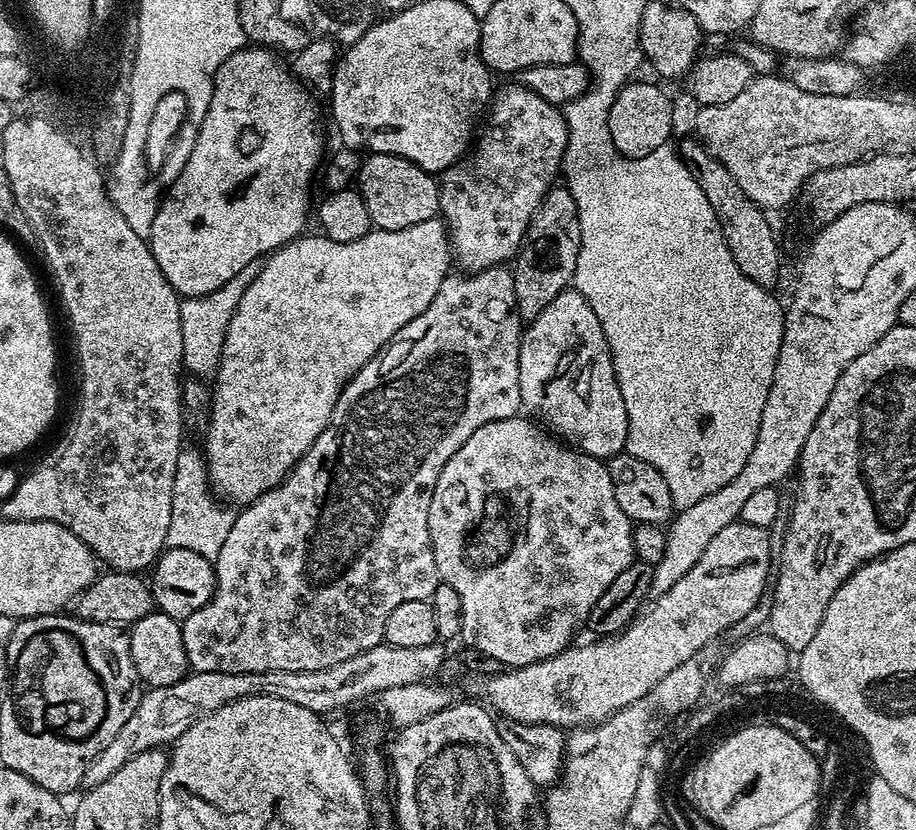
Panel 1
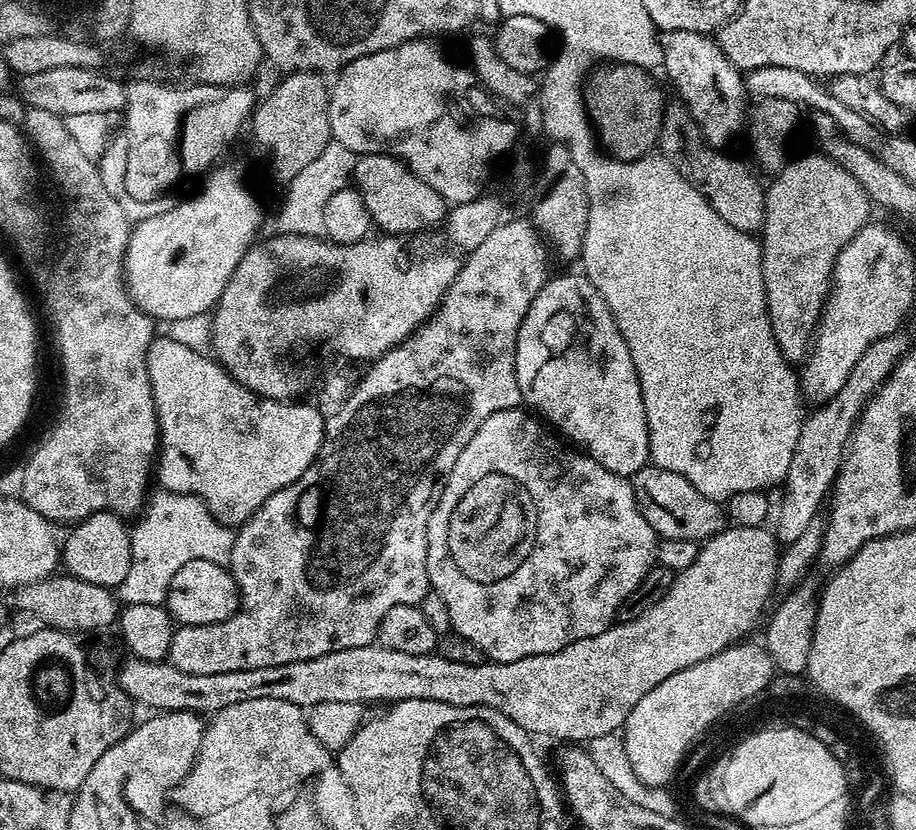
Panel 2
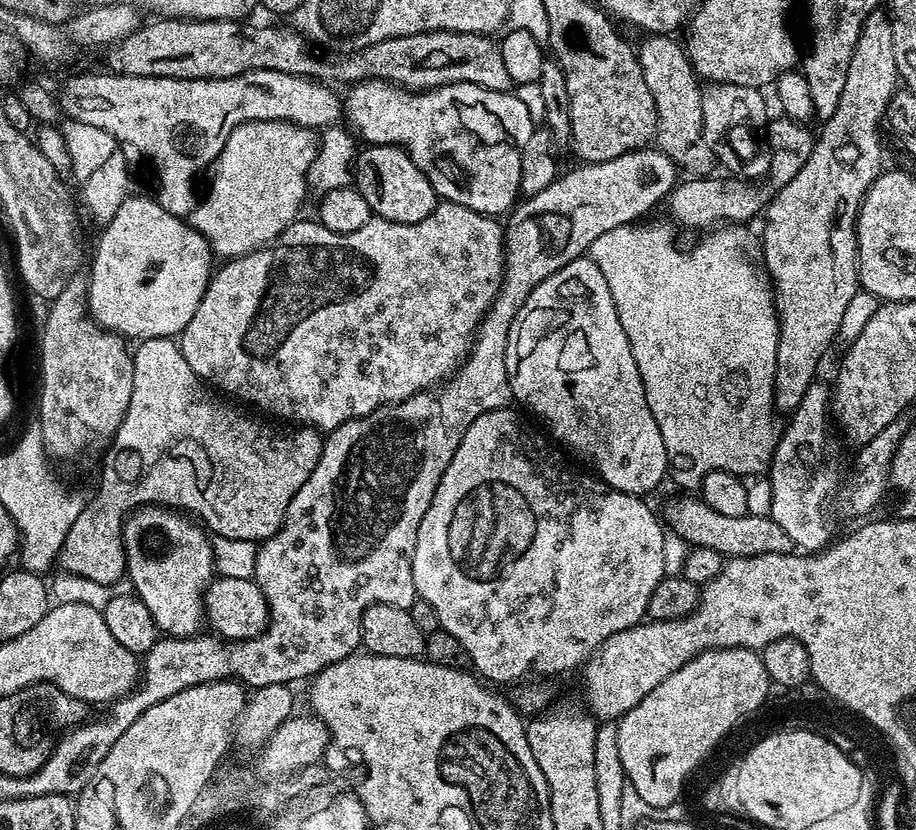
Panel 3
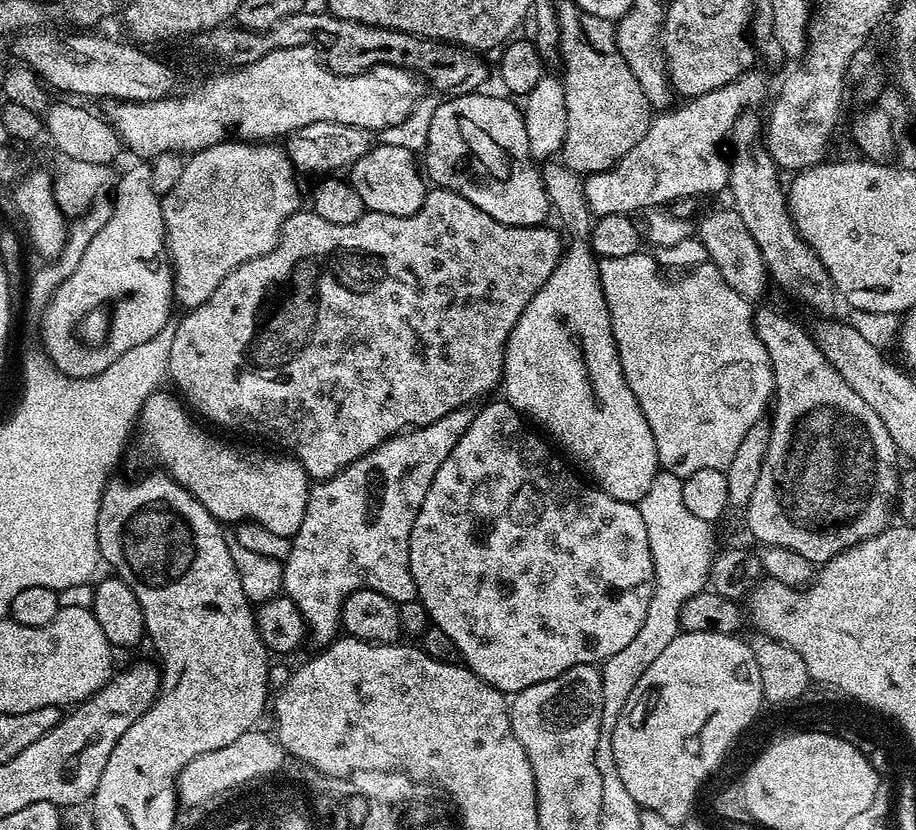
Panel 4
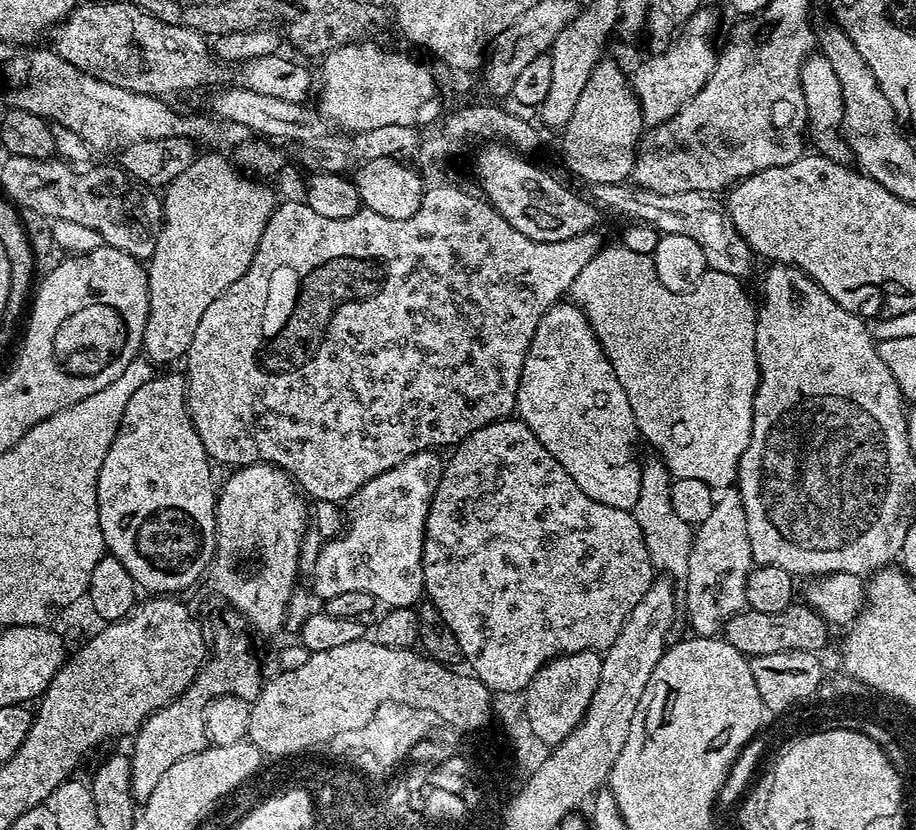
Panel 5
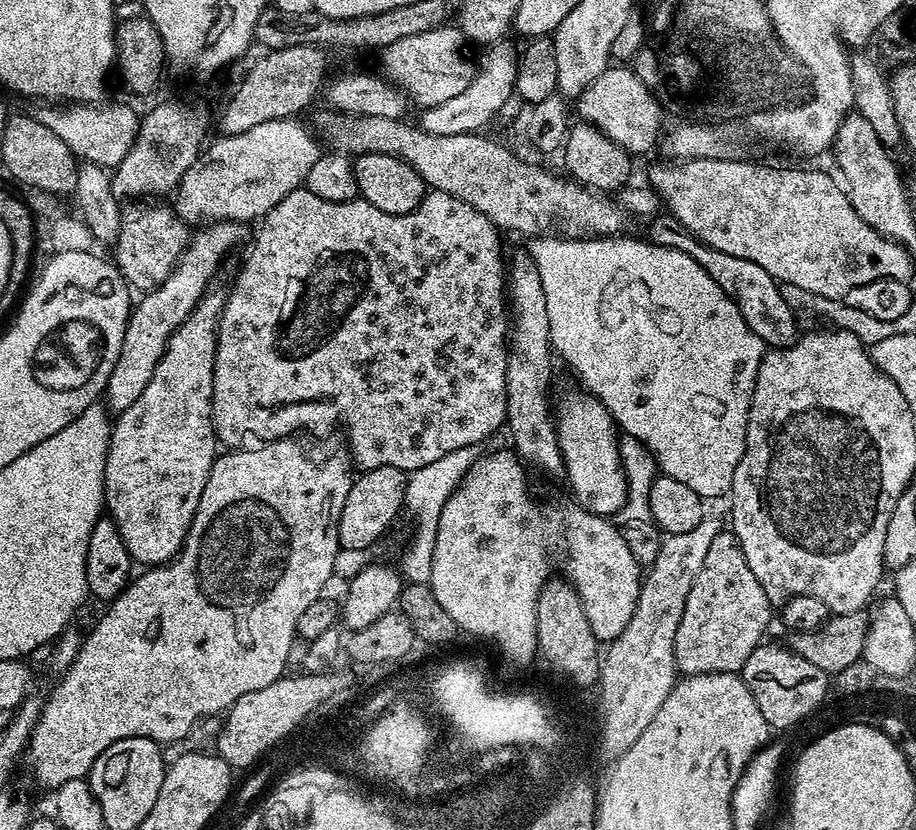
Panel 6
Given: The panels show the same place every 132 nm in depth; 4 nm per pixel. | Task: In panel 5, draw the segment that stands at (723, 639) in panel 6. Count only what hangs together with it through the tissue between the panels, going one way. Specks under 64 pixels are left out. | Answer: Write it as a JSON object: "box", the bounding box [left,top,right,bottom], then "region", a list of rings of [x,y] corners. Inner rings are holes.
{"box":[682,490,754,637],"region":[[[724,490],[716,496],[714,510],[706,522],[695,525],[688,556],[688,573],[683,577],[682,606],[688,610],[688,624],[698,636],[719,637],[724,624],[748,608],[746,582],[754,561],[750,534],[746,530],[746,510],[739,491]]]}

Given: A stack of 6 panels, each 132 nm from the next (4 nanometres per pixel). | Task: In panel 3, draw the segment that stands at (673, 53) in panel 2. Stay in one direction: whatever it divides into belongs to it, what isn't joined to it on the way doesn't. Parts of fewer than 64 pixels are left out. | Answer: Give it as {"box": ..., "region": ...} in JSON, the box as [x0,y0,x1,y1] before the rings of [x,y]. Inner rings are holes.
{"box":[702,82,770,182],"region":[[[712,82],[707,85],[702,91],[702,134],[706,138],[706,146],[710,146],[710,150],[716,155],[716,163],[722,169],[725,168],[725,173],[731,174],[736,178],[743,178],[749,182],[759,181],[768,174],[768,149],[762,143],[762,133],[765,131],[766,125],[769,123],[770,115],[768,116],[768,104],[764,101],[765,93],[758,88],[747,88],[746,86],[734,86],[733,84],[722,84]]]}

